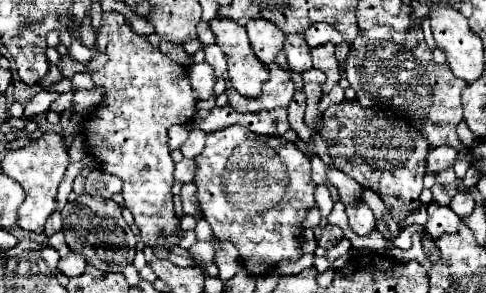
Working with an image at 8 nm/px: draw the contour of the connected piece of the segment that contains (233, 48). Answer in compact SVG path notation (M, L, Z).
M215 17L211 21L211 29L217 37L217 45L227 57L227 71L233 87L243 97L259 97L265 81L269 79L269 69L265 63L257 61L245 27L233 23L231 19Z

